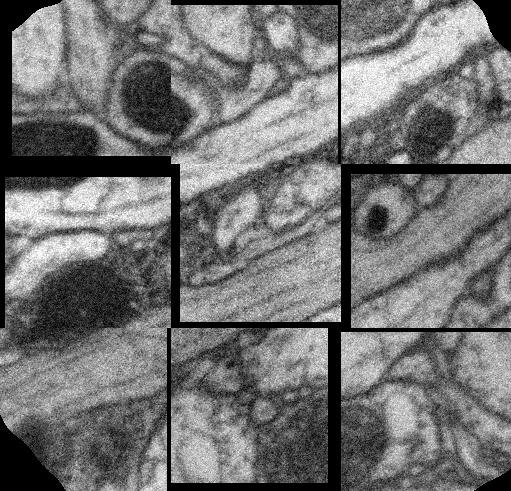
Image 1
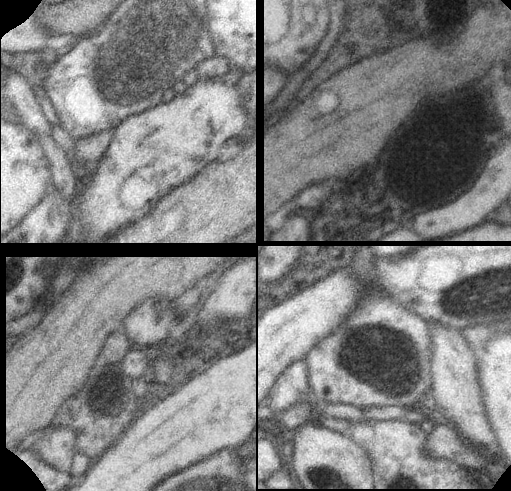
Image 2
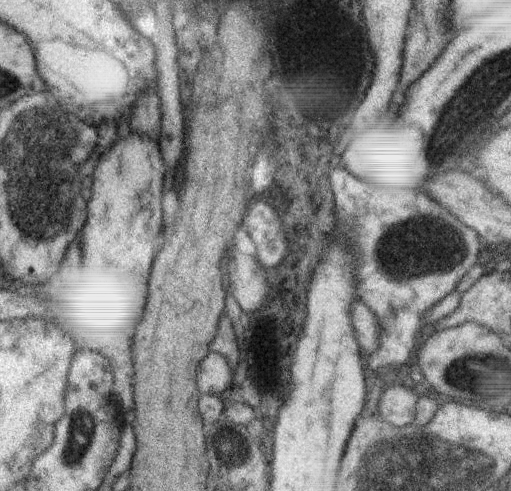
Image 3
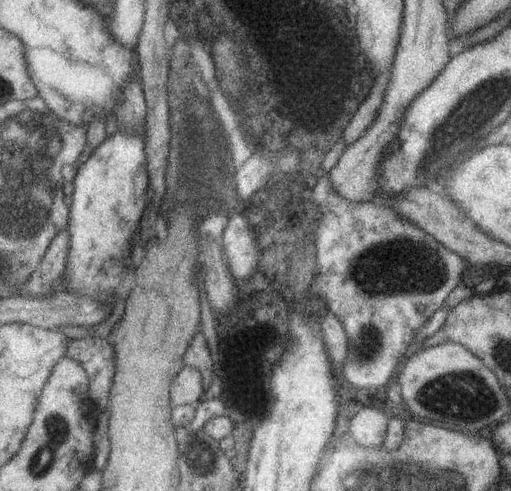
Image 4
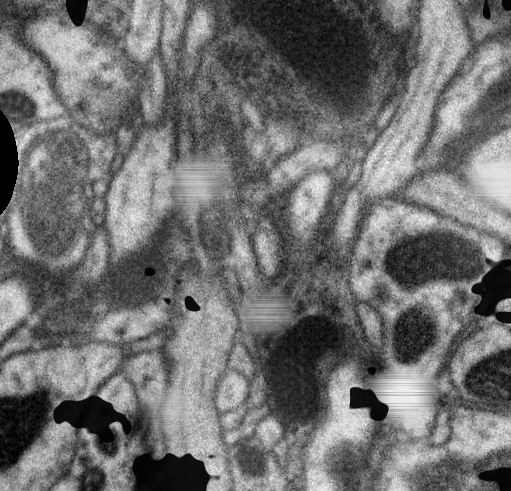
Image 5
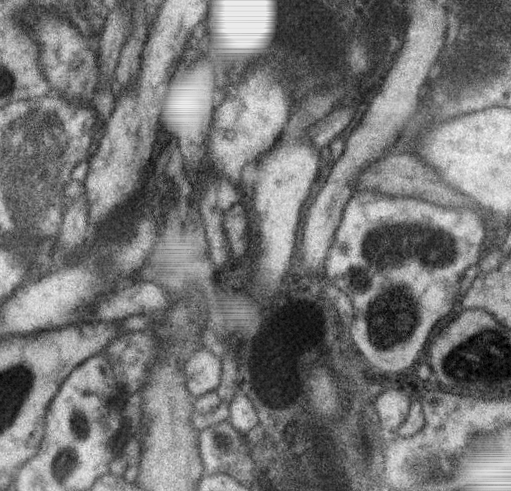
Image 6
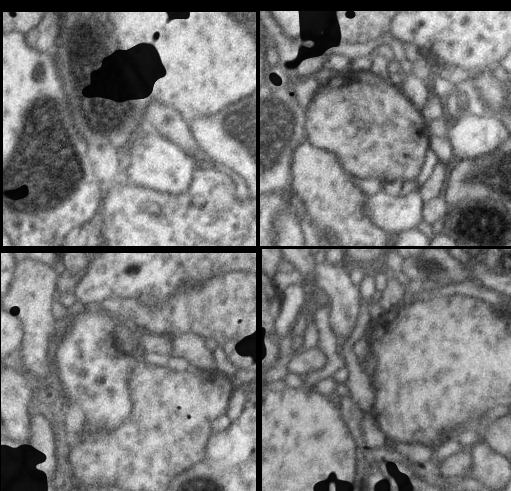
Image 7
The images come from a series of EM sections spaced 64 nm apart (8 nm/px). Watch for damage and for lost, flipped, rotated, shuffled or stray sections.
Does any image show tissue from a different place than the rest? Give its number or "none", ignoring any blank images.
7

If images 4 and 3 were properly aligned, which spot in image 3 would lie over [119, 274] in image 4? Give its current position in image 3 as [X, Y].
[137, 265]

